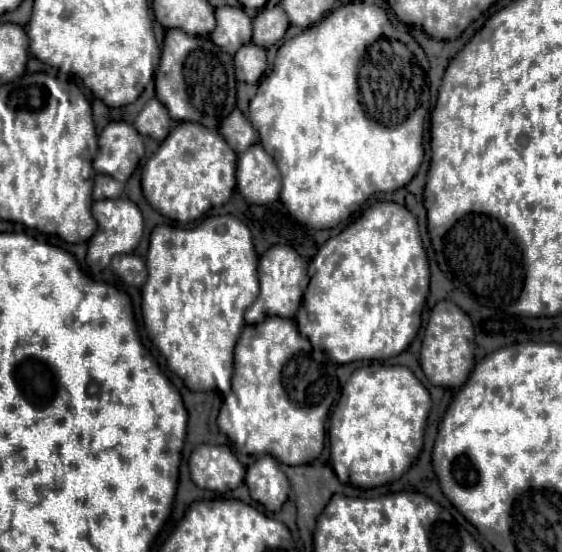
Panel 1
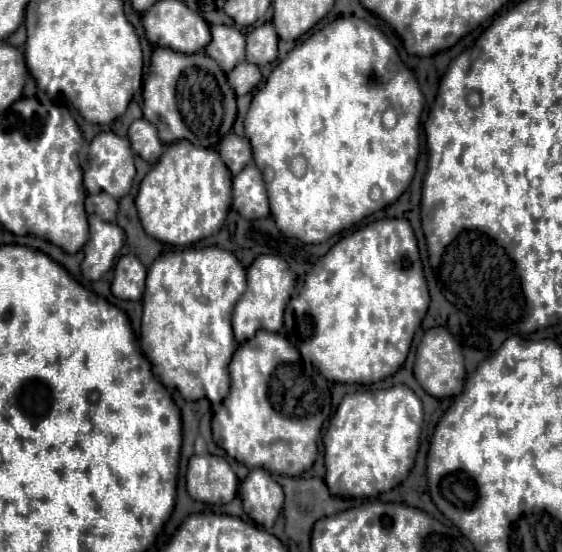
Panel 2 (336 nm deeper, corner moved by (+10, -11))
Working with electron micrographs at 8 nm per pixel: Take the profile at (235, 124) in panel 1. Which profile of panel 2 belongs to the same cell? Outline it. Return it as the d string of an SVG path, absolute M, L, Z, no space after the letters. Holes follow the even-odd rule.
M234 132L224 136L224 140L218 144L218 152L228 166L228 170L236 176L246 164L252 162L252 150L248 138L242 138Z

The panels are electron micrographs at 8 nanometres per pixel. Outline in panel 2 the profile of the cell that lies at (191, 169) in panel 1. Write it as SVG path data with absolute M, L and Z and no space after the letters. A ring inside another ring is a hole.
M188 140L166 146L160 160L140 182L136 208L144 230L172 246L188 246L216 234L228 214L232 176L220 154L212 148L196 148Z

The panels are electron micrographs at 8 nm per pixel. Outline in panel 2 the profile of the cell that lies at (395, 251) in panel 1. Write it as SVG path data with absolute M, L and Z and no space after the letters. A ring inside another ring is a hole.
M382 218L344 236L314 264L298 296L288 302L282 332L296 344L303 367L309 362L332 382L372 384L392 376L404 364L414 332L428 310L428 302L428 286L410 222L402 218Z

